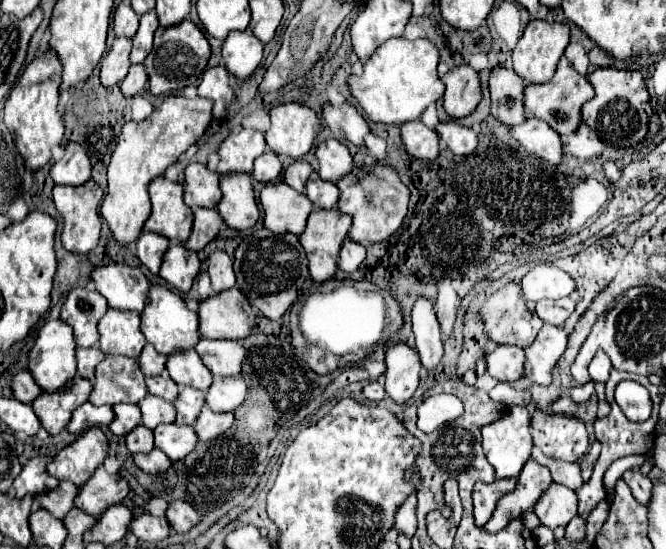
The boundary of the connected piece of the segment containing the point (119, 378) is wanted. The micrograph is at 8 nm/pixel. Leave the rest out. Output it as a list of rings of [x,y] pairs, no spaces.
[[[107,356],[97,364],[95,384],[89,396],[91,404],[137,404],[143,396],[147,396],[147,386],[137,360],[127,356]]]

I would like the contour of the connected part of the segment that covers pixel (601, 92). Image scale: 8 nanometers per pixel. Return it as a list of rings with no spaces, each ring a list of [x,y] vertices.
[[[597,68],[589,74],[589,82],[595,90],[595,96],[581,106],[581,118],[599,136],[599,140],[615,148],[631,148],[643,142],[649,124],[649,116],[643,110],[643,102],[649,102],[649,94],[641,72]]]

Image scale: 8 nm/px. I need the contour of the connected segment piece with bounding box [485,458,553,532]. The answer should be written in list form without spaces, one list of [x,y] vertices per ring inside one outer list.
[[[529,458],[527,464],[523,466],[523,472],[519,474],[517,488],[499,500],[497,510],[493,512],[491,520],[485,524],[485,530],[487,532],[503,530],[511,520],[519,518],[525,510],[533,508],[535,502],[539,500],[539,496],[547,490],[547,486],[551,482],[553,480],[551,480],[549,468],[545,468],[539,462],[535,462],[533,458]]]

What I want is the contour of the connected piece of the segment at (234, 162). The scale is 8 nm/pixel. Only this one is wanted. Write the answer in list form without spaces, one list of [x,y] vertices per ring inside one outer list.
[[[241,128],[237,134],[231,132],[219,146],[219,174],[227,172],[251,172],[253,160],[265,150],[265,138],[261,132]]]

